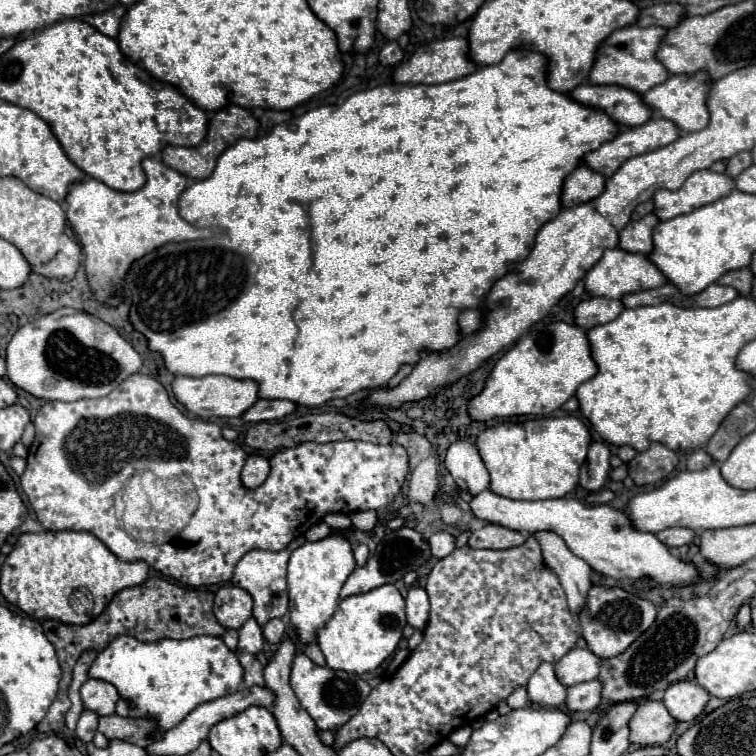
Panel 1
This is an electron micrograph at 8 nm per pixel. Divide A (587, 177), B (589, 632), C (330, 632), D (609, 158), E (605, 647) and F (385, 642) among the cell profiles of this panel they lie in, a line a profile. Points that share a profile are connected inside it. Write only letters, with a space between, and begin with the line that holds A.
A
B E
C F
D

